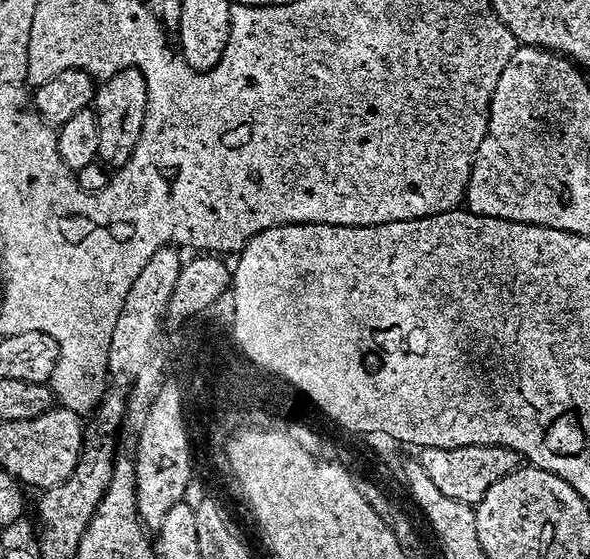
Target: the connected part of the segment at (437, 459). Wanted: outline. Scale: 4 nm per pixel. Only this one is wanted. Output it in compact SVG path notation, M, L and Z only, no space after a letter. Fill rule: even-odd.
M470 445L452 449L433 447L423 449L417 459L423 464L435 486L441 490L441 495L449 495L449 499L457 499L472 507L478 505L485 491L489 491L489 487L493 487L497 479L505 479L505 475L509 475L521 465L521 458L515 450L500 445Z

